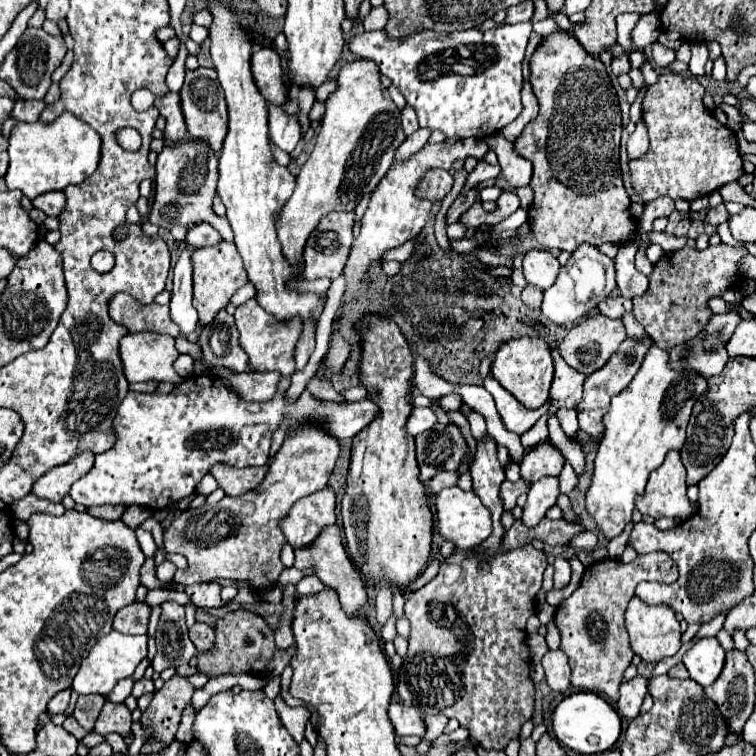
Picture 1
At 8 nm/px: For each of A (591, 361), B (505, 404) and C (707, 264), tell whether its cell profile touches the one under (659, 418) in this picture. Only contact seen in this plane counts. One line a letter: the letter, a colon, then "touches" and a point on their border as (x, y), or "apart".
A: apart
B: apart
C: touches (659, 347)

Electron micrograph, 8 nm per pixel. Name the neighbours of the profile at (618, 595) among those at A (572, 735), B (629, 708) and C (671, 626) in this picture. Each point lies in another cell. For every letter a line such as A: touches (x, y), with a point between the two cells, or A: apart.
A: touches (598, 693)
B: touches (618, 691)
C: touches (625, 627)

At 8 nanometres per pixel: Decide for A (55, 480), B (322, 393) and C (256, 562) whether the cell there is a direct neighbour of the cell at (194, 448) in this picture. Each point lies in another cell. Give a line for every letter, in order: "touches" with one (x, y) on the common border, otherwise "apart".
A: touches (83, 475)
B: touches (322, 399)
C: touches (318, 427)

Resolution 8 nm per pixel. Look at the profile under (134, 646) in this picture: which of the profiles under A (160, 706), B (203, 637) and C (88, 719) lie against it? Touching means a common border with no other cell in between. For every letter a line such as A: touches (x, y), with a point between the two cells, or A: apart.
A: apart
B: apart
C: touches (93, 693)

